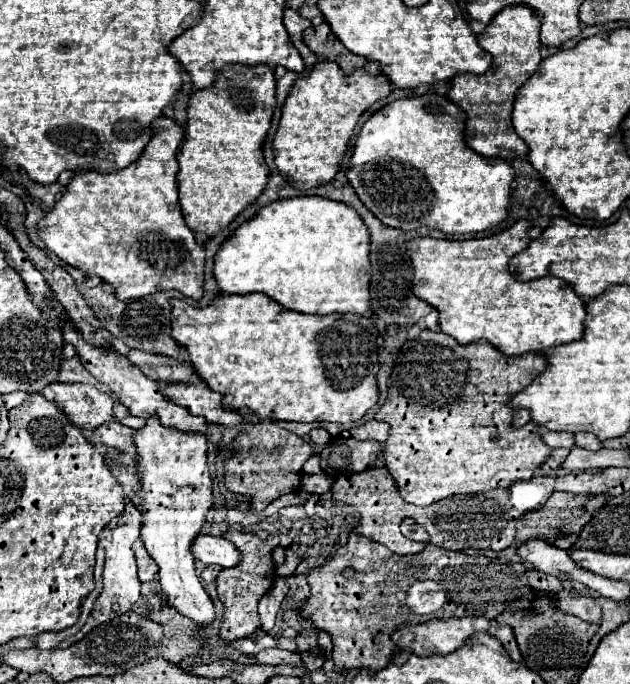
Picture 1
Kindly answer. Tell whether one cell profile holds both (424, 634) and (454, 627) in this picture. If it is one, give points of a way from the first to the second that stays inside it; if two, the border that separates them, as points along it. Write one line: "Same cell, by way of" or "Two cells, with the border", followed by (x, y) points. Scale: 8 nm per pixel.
Same cell, by way of (439, 636)

